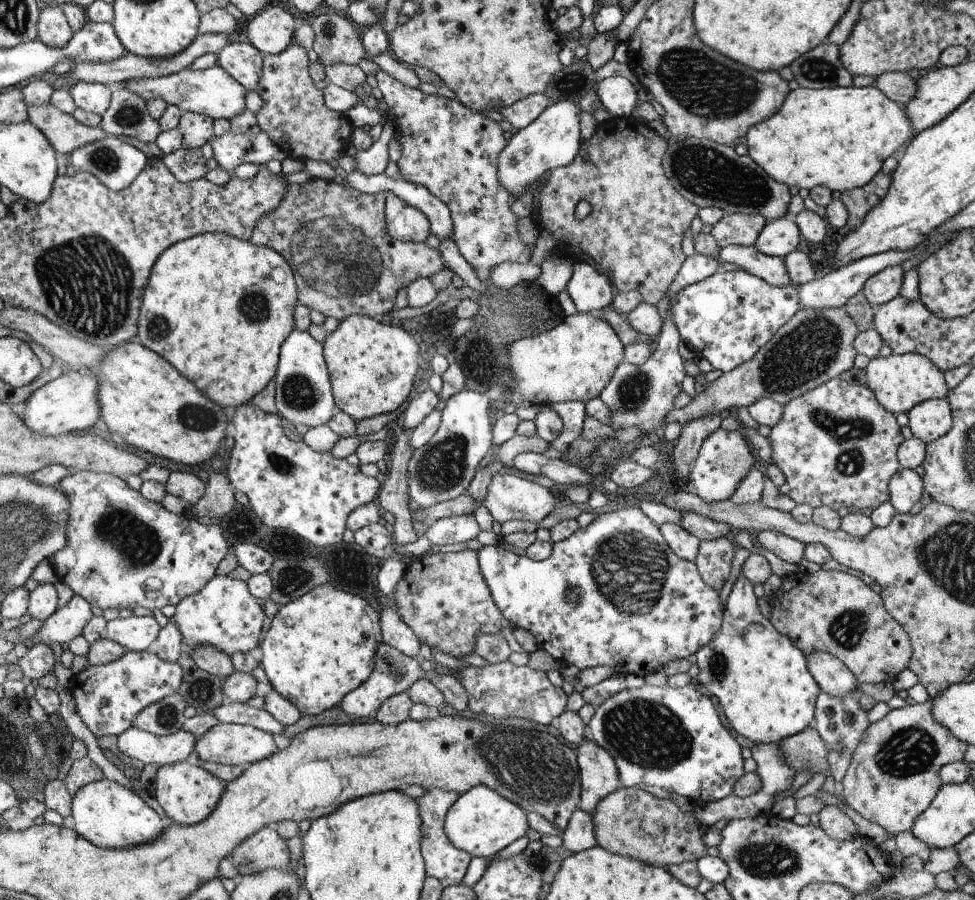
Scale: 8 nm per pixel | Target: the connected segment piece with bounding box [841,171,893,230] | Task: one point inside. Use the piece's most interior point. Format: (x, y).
(858, 201)

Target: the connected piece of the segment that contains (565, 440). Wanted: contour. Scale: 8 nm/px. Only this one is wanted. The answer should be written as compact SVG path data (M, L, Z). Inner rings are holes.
M566 401L563 403L552 403L550 409L554 409L560 415L563 422L563 431L550 442L550 449L564 453L568 446L582 433L582 421L584 420L584 403L580 401Z

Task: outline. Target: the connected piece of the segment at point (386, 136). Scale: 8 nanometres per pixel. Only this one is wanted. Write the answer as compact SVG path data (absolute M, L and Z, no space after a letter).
M390 120L384 125L384 132L375 140L366 151L358 151L354 154L355 171L366 176L384 173L388 166L388 142L394 139L395 132Z

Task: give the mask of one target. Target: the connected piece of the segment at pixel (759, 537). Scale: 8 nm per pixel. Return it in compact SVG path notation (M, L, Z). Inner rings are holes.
M758 531L752 533L752 536L756 546L763 546L786 562L798 565L805 557L807 544L791 536L782 535L778 531Z

